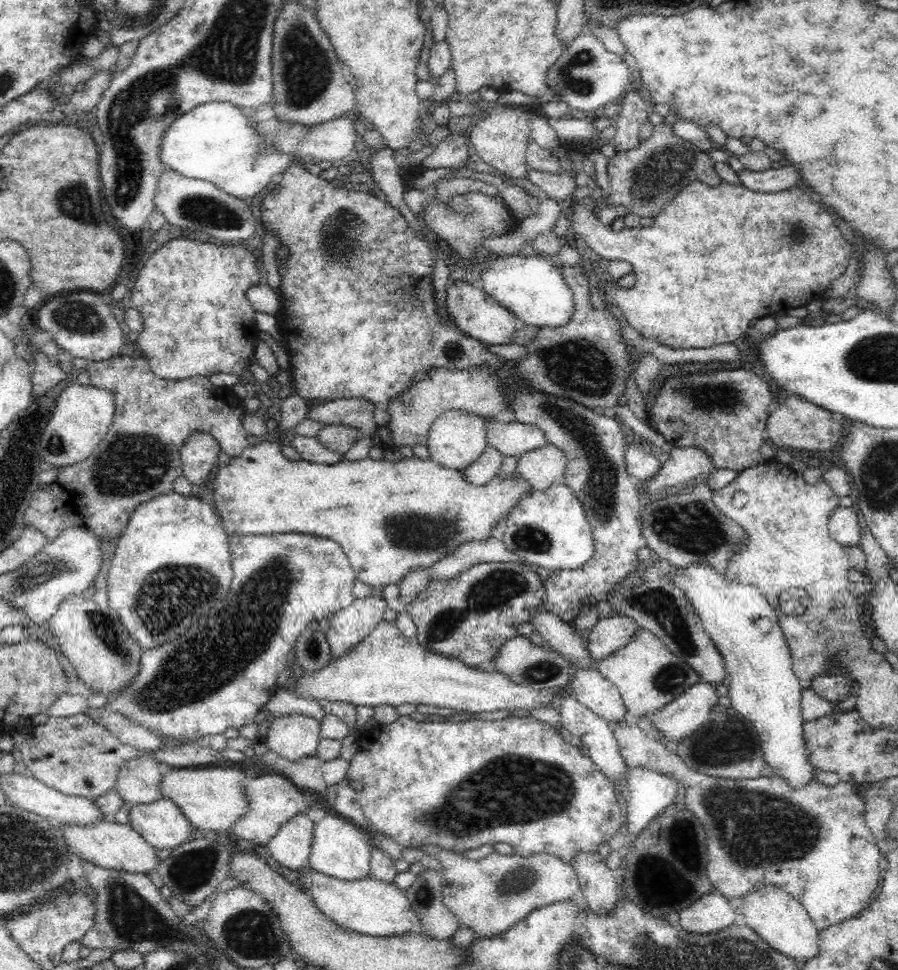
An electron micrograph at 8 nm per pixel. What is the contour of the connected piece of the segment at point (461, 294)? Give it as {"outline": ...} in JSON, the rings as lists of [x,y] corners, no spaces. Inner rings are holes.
{"outline":[[[462,280],[447,285],[448,297],[445,304],[455,325],[464,334],[483,342],[486,345],[507,345],[514,343],[513,333],[520,327],[521,322],[513,312],[510,312],[500,301],[492,299],[483,290],[474,288],[470,283]]]}

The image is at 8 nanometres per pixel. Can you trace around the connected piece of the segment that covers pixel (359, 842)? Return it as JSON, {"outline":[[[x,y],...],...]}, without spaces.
{"outline":[[[336,814],[326,815],[314,825],[311,846],[311,869],[340,881],[355,881],[371,876],[369,835]]]}

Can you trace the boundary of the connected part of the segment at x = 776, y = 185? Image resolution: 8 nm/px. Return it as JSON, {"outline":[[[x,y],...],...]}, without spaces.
{"outline":[[[781,163],[765,172],[750,172],[740,170],[736,173],[740,186],[753,192],[772,194],[785,189],[790,189],[801,180],[798,170],[790,164]]]}

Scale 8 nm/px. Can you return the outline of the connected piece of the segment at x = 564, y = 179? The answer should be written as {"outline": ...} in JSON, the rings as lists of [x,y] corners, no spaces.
{"outline":[[[530,169],[525,178],[556,202],[566,201],[576,187],[574,175],[568,170],[560,172],[560,174],[552,174]]]}

